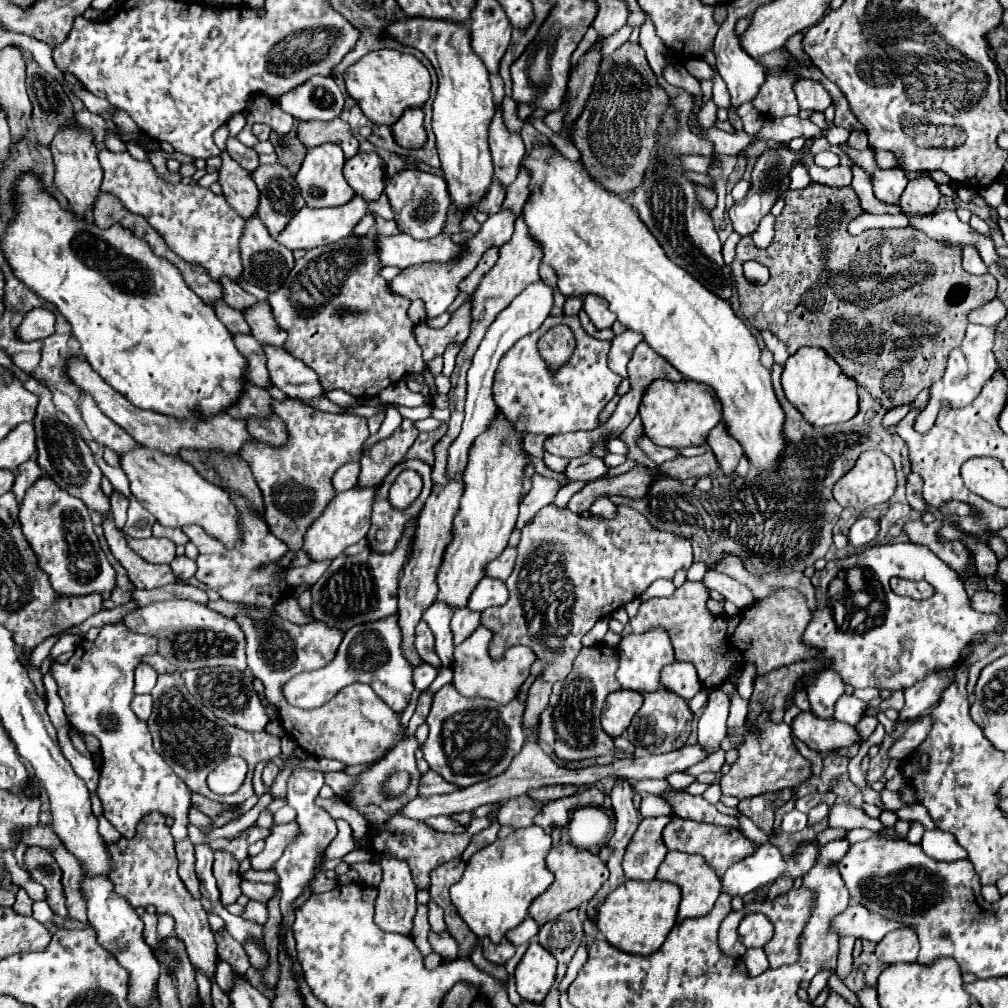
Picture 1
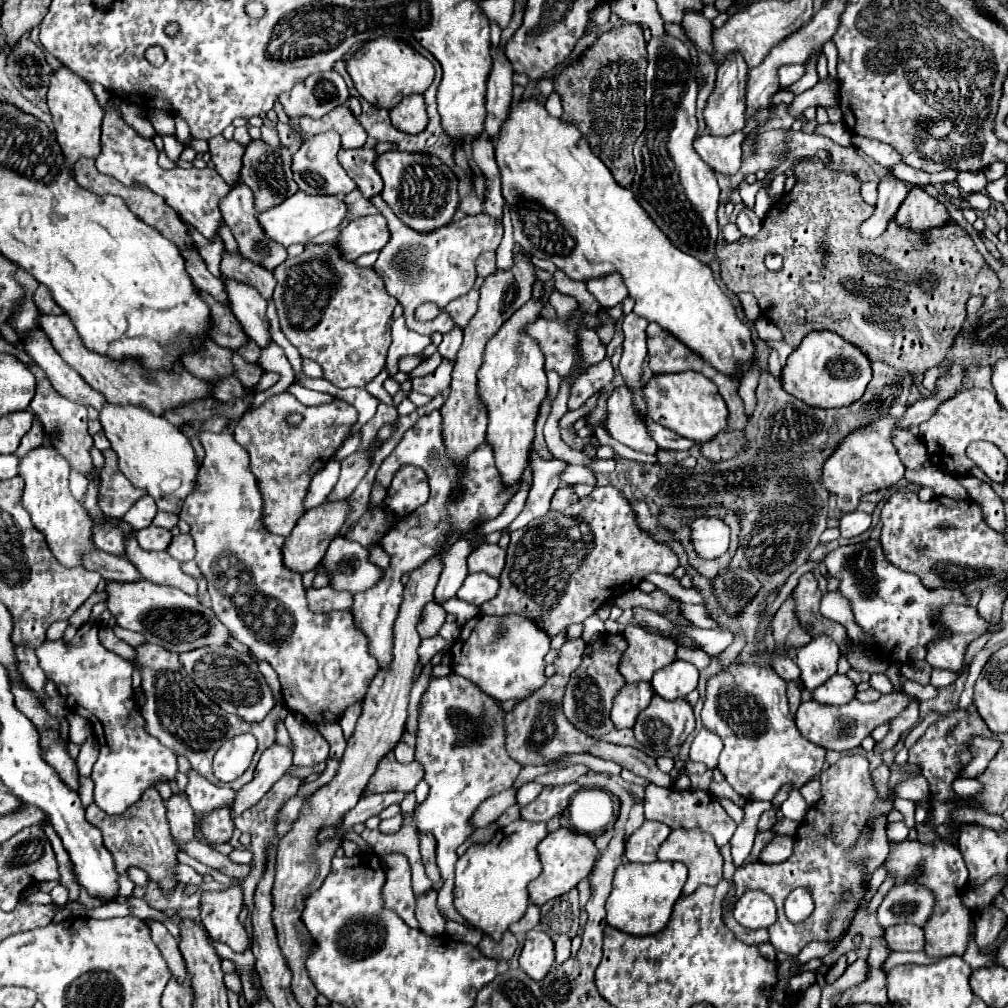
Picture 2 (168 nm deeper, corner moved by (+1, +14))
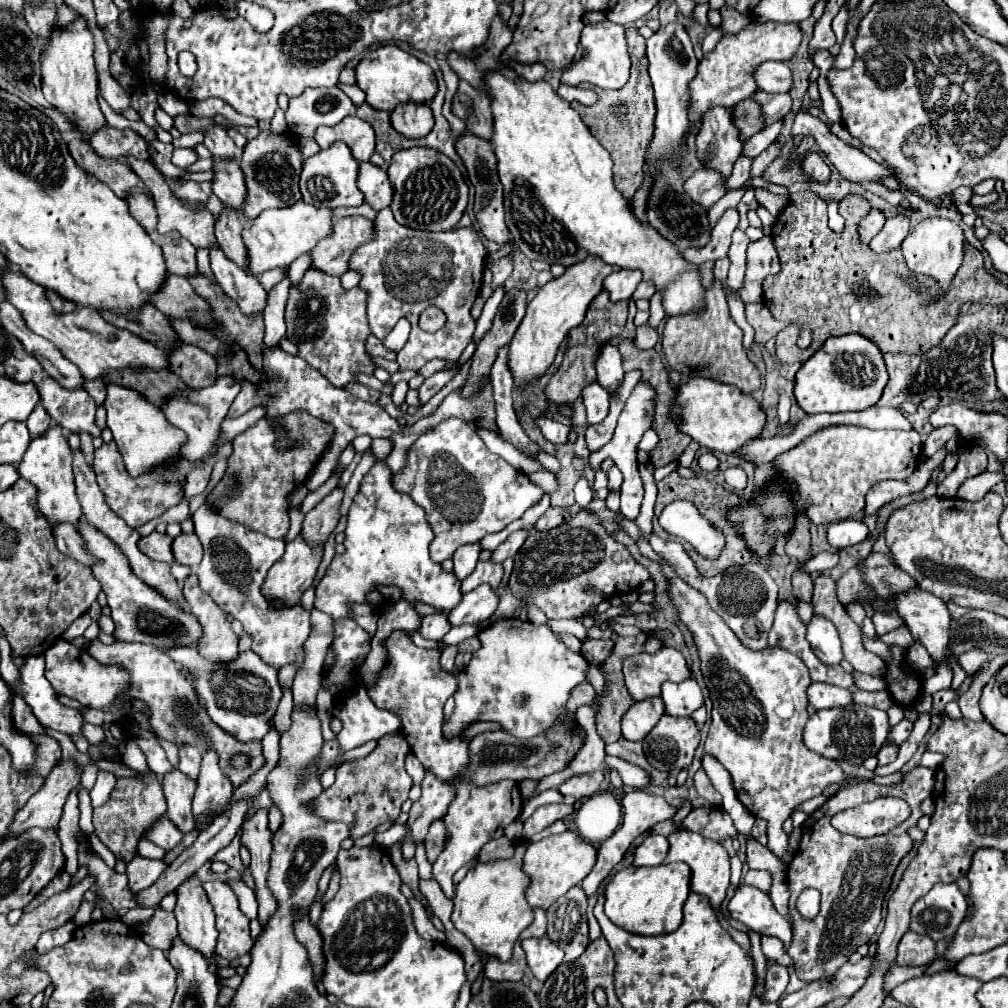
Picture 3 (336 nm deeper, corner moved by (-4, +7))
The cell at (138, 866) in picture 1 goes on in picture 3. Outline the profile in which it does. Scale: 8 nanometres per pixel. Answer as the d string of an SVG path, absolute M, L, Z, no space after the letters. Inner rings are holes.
M145 775L137 779L117 779L115 797L111 797L111 805L105 805L103 809L93 809L95 835L101 839L103 845L107 845L107 849L113 851L115 859L129 863L133 857L137 857L139 841L165 813L167 803L157 775Z

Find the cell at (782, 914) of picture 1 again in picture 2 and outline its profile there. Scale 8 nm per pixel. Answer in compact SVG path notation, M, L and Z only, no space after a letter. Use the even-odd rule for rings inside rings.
M860 754L840 758L836 764L832 764L828 770L824 770L820 774L822 798L808 810L804 822L800 824L800 828L796 832L794 854L782 864L748 862L746 866L740 866L736 870L736 874L734 874L736 898L740 894L744 894L746 890L762 890L768 896L772 896L772 900L778 906L778 920L774 926L768 928L770 942L776 950L788 952L788 954L798 954L812 940L832 942L846 934L846 930L852 924L852 918L856 916L856 910L868 890L866 872L854 860L848 860L846 854L858 842L860 834L868 836L872 832L870 822L874 818L888 816L894 810L896 786L902 780L914 778L920 774L922 774L920 768L910 762L892 764L890 780L888 780L888 796L880 798L874 788L872 778L870 778L868 760ZM798 886L806 886L812 890L816 910L808 920L794 924L784 916L784 898Z

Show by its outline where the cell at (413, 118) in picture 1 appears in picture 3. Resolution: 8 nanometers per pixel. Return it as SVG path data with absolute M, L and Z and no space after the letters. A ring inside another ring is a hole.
M403 103L391 111L391 125L409 139L425 137L433 129L433 113L427 103Z

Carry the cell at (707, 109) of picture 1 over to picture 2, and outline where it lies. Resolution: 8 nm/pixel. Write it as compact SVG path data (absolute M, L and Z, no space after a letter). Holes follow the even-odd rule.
M686 12L686 18L682 20L682 28L694 44L698 44L708 56L712 54L712 22L708 18L704 18L702 14Z

